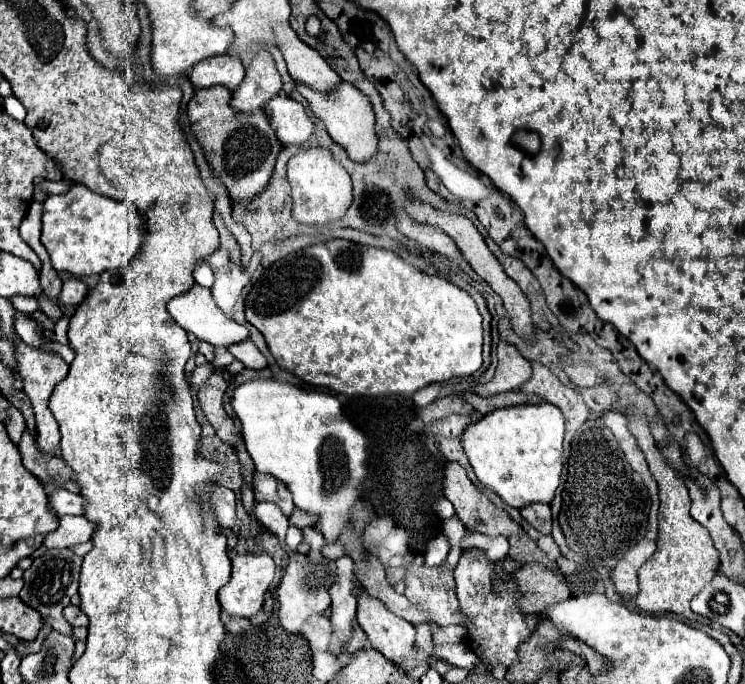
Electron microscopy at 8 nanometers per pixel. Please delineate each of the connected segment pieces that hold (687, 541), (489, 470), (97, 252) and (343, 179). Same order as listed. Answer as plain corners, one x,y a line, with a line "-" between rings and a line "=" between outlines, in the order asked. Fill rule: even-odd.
633,415
629,419
629,429
635,435
641,451
645,453
649,471
659,485
659,499
661,499
661,507
659,507
659,545
657,545
657,551
639,569
639,593
637,593
635,603
637,603
639,609
643,609
647,613
671,611
671,613
679,613
687,619
703,623
705,619
691,611
689,601
703,589
703,585
707,585
707,581
711,581
717,575
719,553
713,547
713,541
711,541
707,529
691,517
691,513
689,513
691,499
689,499
687,487
683,485
683,481
679,481
673,467
659,453
659,449
655,445
655,439
649,431
647,419
643,415
=
547,401
503,407
467,425
461,441
477,479
507,505
521,509
529,503
551,503
563,469
565,419
=
73,183
67,193
53,195
43,201
41,243
57,271
85,277
125,267
139,253
141,241
143,223
135,203
99,195
79,183
=
323,147
301,149
295,153
287,163
287,179
293,189
293,217
299,223
325,225
329,221
339,221
347,211
347,205
351,205
351,177

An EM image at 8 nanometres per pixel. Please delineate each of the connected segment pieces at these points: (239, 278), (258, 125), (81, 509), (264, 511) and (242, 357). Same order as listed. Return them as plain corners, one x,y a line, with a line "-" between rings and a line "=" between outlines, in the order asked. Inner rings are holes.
229,263
225,269
215,271
215,283
211,287
211,293
213,299
219,301
217,307
227,309
227,313
233,313
235,301
247,283
249,283
249,275
243,273
241,265
=
199,89
195,91
195,97
187,103
187,117
193,133
197,135
205,151
209,167
213,169
215,177
225,185
229,199
233,203
245,203
267,187
277,153
281,151
281,143
277,141
275,131
269,125
263,109
239,113
229,105
229,99
229,89
=
57,489
49,495
51,509
63,517
63,515
83,515
85,513
85,499
81,495
69,493
67,489
=
257,503
255,505
255,515
257,519
269,529
273,531
279,540
285,540
285,531
289,527
287,523
287,517
283,515
283,511
277,507
277,505
271,505
271,503
=
249,339
247,341
241,341
241,343
233,343
227,349
247,369
263,369
263,367
267,367
267,359
261,355
261,351
255,347
255,343
249,341

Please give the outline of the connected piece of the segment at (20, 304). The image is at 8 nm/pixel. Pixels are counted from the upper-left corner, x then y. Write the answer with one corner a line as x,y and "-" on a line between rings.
13,297
13,299
11,299
11,303
15,303
15,305
17,305
17,309
19,309
19,311
23,311
23,313
35,313
35,311
39,311
39,309
41,309
35,297
31,297
31,299
29,299
29,297

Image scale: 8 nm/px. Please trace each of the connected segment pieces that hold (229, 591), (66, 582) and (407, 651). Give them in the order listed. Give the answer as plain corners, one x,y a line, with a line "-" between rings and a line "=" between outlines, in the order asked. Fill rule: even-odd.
231,549
227,551
227,555
233,563
233,571
231,571
231,581
219,591
221,609
231,617
253,617
263,607
263,597
273,579
275,563
269,555
255,555
249,551
237,553
235,549
=
49,549
43,557
33,559
33,565
25,571
23,581
25,587
21,589
21,599
37,609
43,617
43,623
47,623
49,627
71,635
71,625
67,623
67,619
63,617
63,609
69,605
71,595
77,593
79,589
79,571
81,571
81,557
75,555
71,549
=
365,591
359,593
357,621
371,645
395,665
401,665
411,657
415,649
415,627
391,613
379,599

